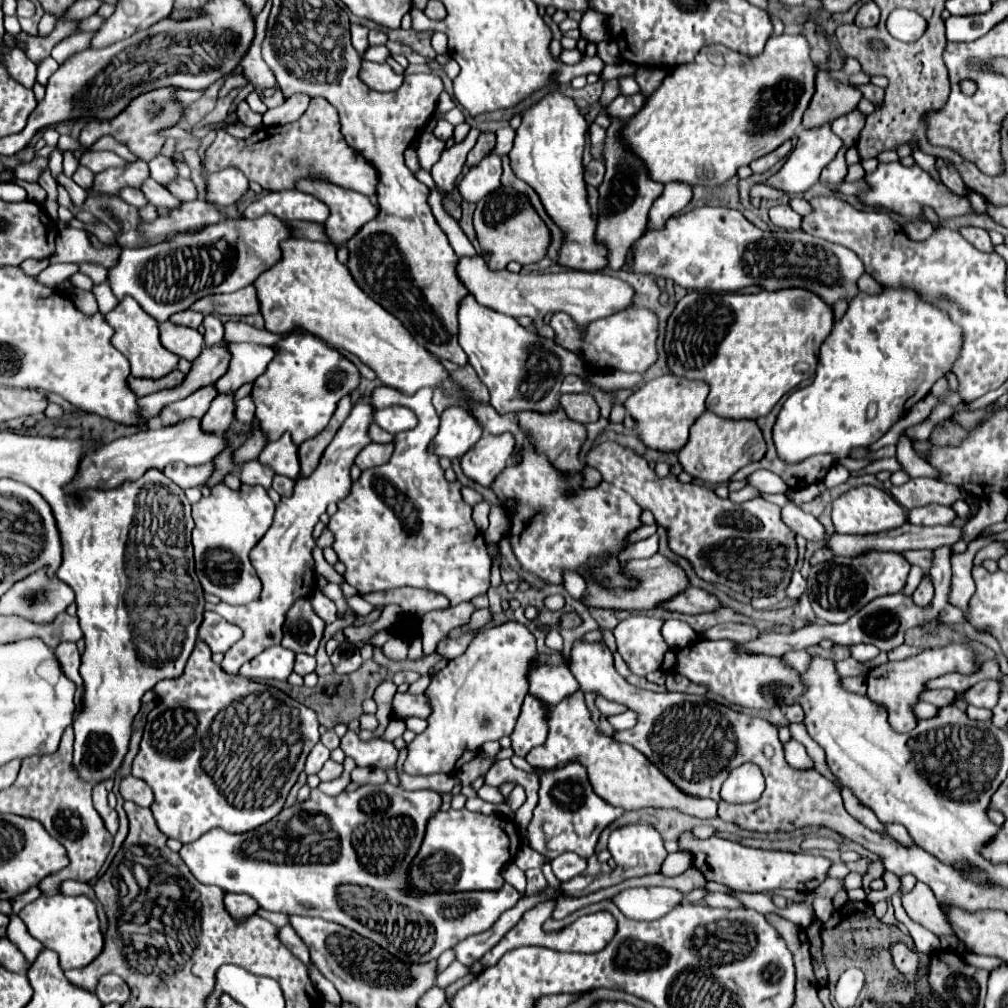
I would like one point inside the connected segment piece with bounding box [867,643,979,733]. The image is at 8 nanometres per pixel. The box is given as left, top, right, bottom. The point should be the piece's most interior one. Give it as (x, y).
(897, 685)

